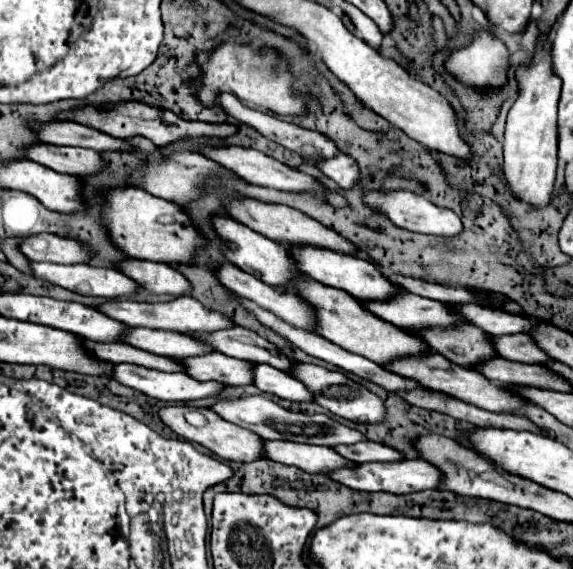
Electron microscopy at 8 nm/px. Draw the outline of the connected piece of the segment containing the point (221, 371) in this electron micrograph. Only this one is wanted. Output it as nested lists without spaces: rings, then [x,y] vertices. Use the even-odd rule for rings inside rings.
[[[217,351],[177,361],[185,361],[189,375],[197,381],[219,381],[225,385],[249,385],[253,381],[253,365],[249,361],[225,357]]]

